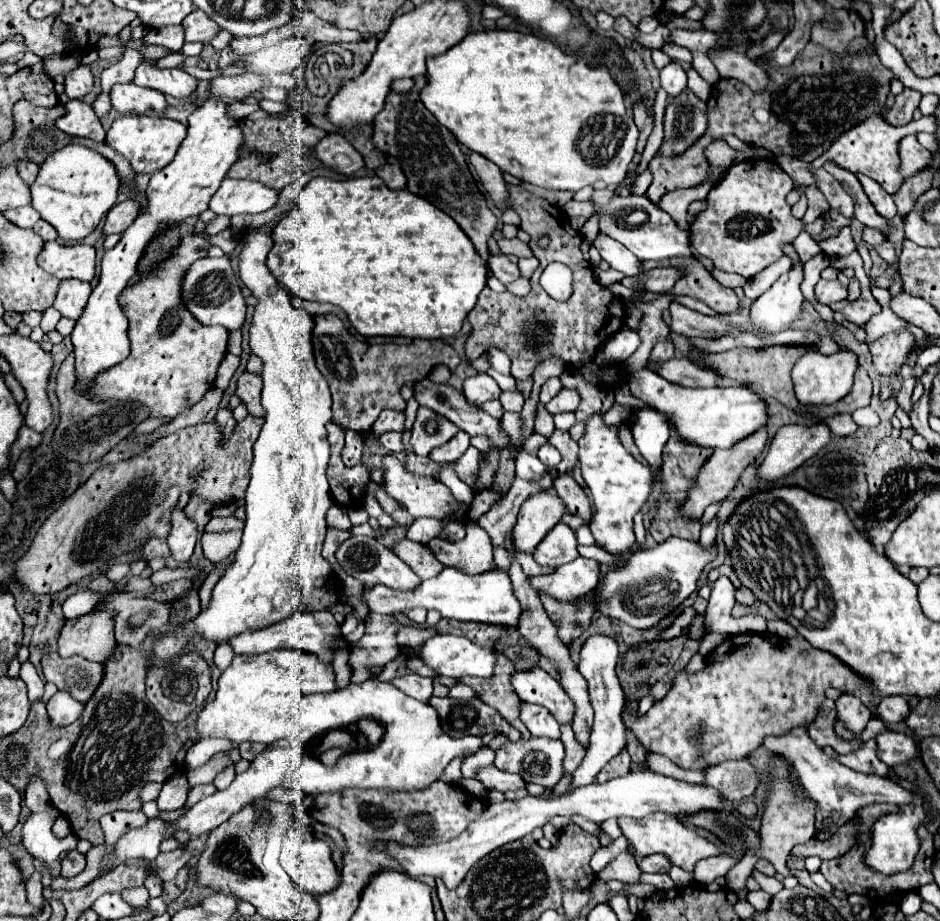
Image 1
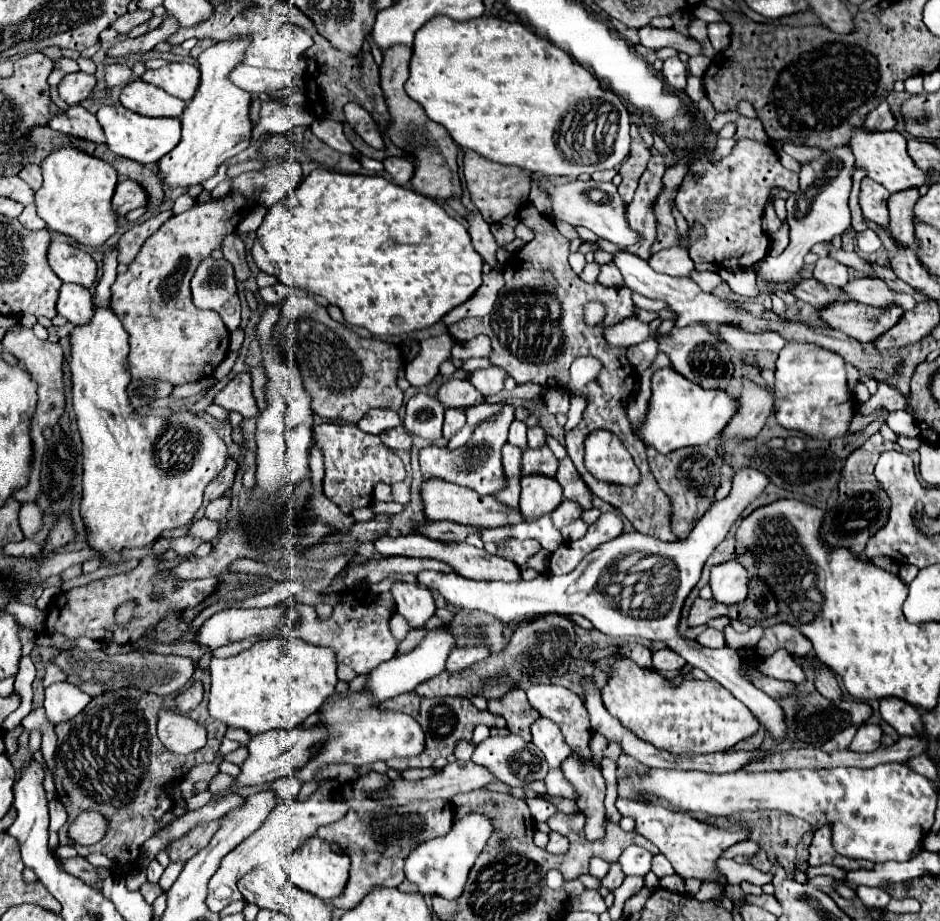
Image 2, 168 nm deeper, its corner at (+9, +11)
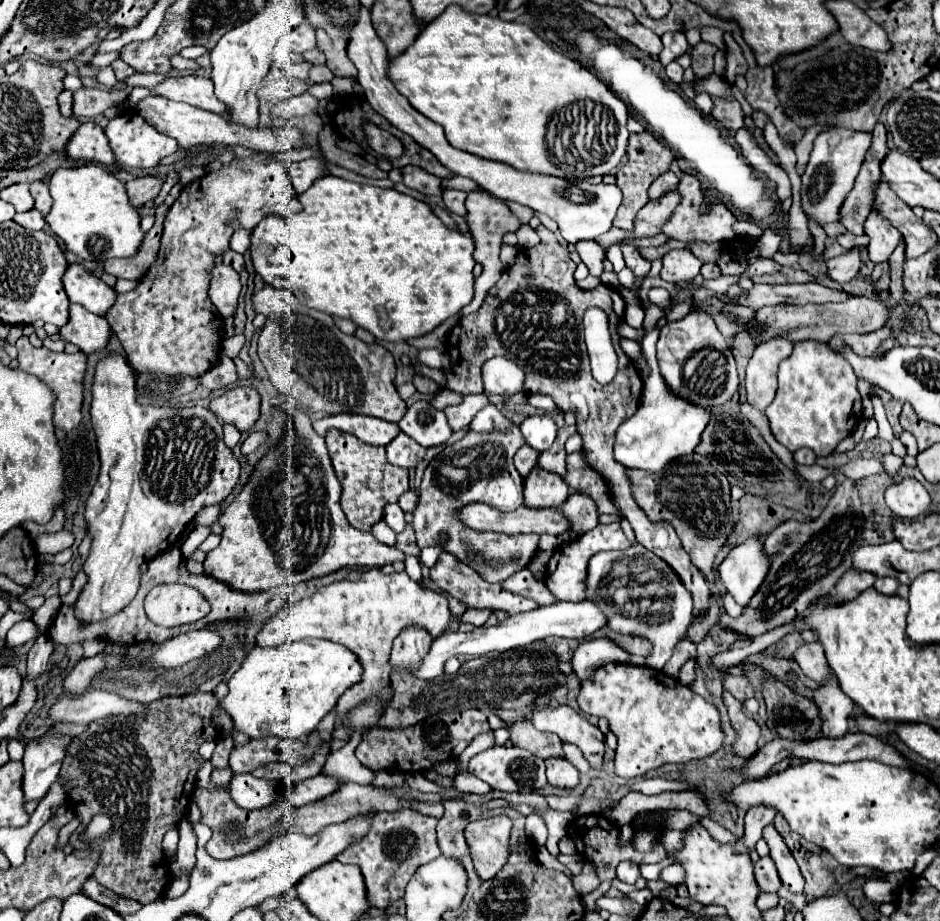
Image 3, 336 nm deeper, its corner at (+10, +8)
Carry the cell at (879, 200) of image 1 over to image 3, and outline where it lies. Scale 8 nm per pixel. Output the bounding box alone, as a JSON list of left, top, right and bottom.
[864,210,900,264]

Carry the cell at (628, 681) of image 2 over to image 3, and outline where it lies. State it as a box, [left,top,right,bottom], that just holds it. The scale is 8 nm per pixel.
[578,664,724,778]

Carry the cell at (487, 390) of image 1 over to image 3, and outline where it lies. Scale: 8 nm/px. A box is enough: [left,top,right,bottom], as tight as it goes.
[482,356,524,396]

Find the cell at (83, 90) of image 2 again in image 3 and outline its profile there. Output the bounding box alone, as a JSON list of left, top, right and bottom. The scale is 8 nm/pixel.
[72,86,126,118]

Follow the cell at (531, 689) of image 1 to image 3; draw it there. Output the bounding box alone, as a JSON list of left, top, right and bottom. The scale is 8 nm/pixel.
[530,704,604,768]

